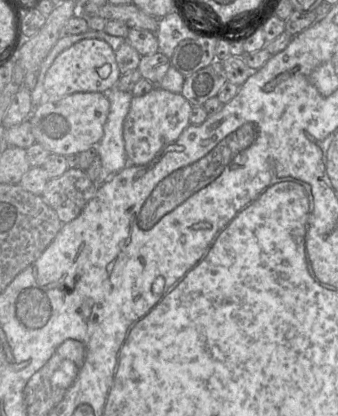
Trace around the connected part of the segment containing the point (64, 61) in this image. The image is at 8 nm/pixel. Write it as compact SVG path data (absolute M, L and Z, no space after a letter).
M83 39L62 51L45 74L44 89L46 98L62 98L79 92L106 93L120 78L115 52L101 39Z

